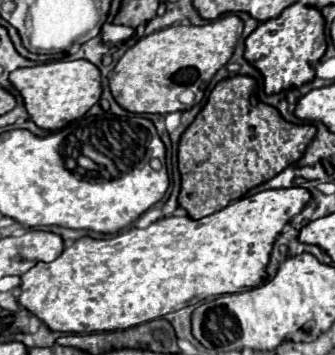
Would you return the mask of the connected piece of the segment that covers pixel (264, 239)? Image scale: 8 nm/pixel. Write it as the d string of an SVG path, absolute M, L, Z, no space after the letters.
M286 188L286 190L264 190L252 196L232 200L224 210L214 212L206 218L192 220L188 216L166 216L150 224L144 230L132 227L110 238L80 238L54 262L40 262L22 274L18 304L30 314L40 318L54 332L90 334L90 332L114 332L126 330L168 312L180 310L184 306L194 306L208 296L220 296L228 292L244 292L258 286L266 278L266 264L270 260L270 250L284 228L284 224L302 212L310 192L306 188Z

